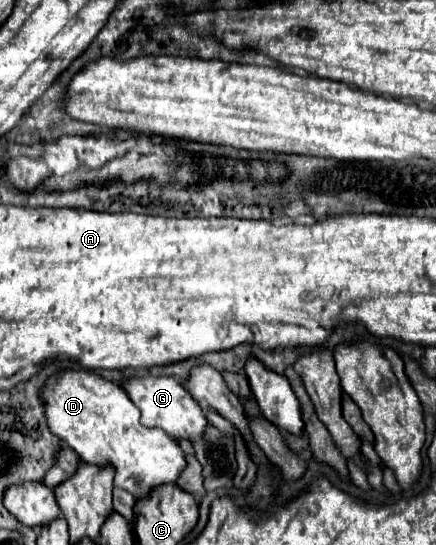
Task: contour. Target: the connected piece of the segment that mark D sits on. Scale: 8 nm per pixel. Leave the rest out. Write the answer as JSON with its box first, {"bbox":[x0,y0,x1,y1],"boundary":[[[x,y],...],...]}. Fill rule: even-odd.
{"bbox":[42,370,186,500],"boundary":[[[66,370],[60,372],[58,376],[50,378],[42,398],[46,402],[46,416],[48,416],[48,426],[50,430],[66,442],[70,448],[74,448],[80,458],[88,464],[96,466],[112,466],[116,470],[114,484],[116,488],[122,488],[130,492],[136,500],[148,498],[154,488],[164,486],[164,484],[176,484],[180,474],[186,470],[186,456],[182,448],[164,436],[164,432],[156,432],[156,428],[148,430],[140,424],[140,410],[134,406],[134,402],[128,398],[122,386],[116,382],[110,382],[94,372],[84,372],[84,370]]]}

